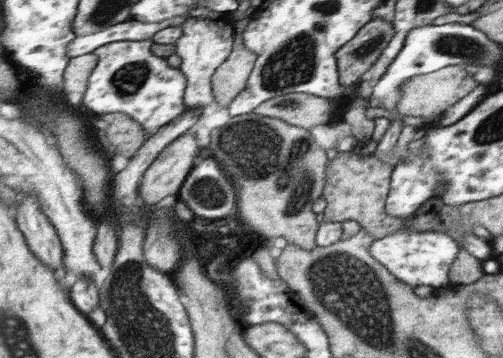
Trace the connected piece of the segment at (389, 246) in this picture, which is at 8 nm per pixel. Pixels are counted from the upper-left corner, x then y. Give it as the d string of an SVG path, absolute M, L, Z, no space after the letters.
M399 230L385 238L373 240L369 246L371 257L375 257L383 267L389 269L389 273L393 273L403 283L413 288L425 285L434 289L446 286L450 282L449 268L457 258L459 250L459 244L446 234L407 230Z

